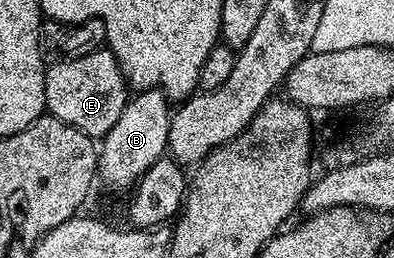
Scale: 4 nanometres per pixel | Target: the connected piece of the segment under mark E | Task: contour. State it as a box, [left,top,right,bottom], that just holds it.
[44,47,128,139]

